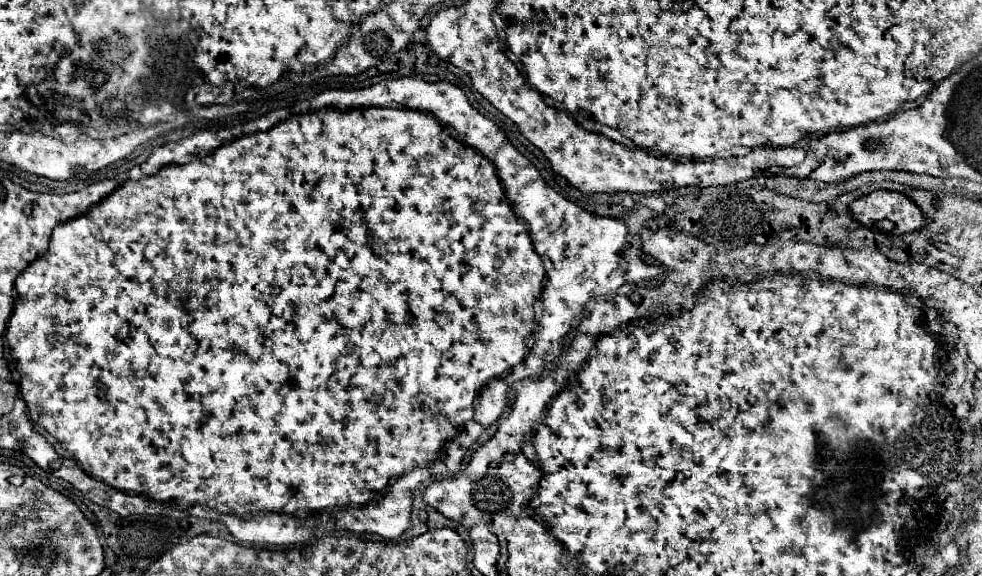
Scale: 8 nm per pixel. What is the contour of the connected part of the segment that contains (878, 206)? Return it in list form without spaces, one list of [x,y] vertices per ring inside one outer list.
[[[881,190],[861,196],[849,206],[849,214],[853,220],[859,220],[867,228],[877,228],[881,220],[889,220],[895,234],[913,232],[923,224],[921,210],[899,192]]]

